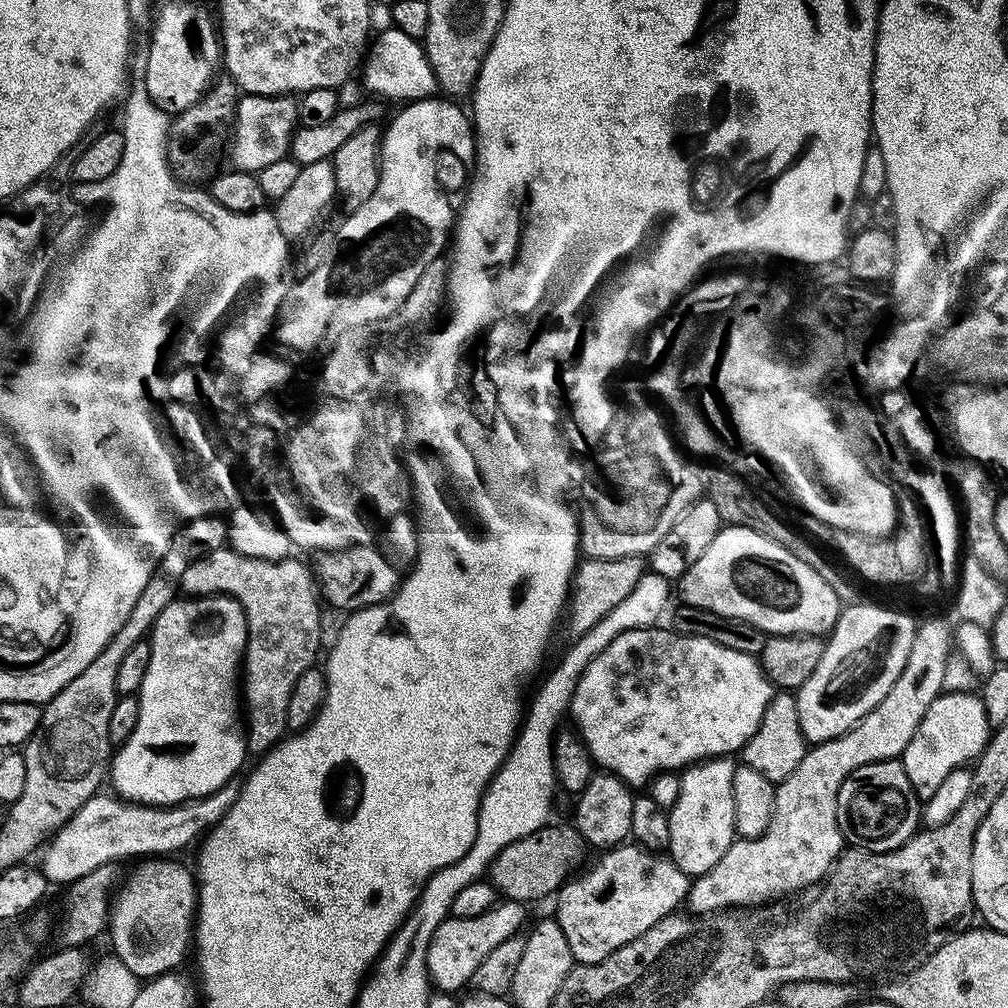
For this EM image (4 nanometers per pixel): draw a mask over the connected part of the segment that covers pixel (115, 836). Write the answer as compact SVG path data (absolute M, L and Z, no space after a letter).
M229 782L201 800L188 800L171 808L133 804L112 794L94 795L47 841L43 849L44 877L49 885L67 886L90 874L90 870L98 870L98 866L103 864L116 864L131 856L164 858L169 854L178 854L174 852L182 851L187 844L195 845L209 828L223 818L226 810L230 810L235 802L237 791L237 785Z

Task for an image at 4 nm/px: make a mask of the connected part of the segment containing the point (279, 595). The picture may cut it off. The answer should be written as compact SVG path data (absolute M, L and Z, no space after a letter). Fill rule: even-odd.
M227 546L198 558L181 580L180 592L185 597L228 596L240 603L246 614L249 644L244 647L242 661L242 712L246 717L246 748L249 753L266 753L284 739L288 728L286 705L290 703L290 690L294 690L294 682L298 682L298 678L317 663L316 647L320 644L320 610L316 606L318 586L313 569L294 559L263 561Z

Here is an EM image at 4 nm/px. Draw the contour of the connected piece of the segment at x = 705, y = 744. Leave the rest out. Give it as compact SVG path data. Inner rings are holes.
M660 627L635 628L618 634L618 638L614 638L614 642L610 642L610 646L606 646L606 650L602 650L588 663L586 670L578 678L578 686L574 690L571 702L568 703L568 712L570 717L572 716L573 724L571 727L574 729L575 735L579 736L581 742L586 746L586 750L592 755L593 765L605 773L617 776L621 782L633 790L643 789L657 773L676 772L687 768L690 764L699 764L701 760L728 758L739 753L754 734L754 730L758 730L758 722L762 720L762 714L766 712L766 706L774 695L774 685L768 680L757 657L742 654L738 650L730 650L730 646L722 646L710 638L681 636L679 632L673 632L667 627L664 627L665 629Z

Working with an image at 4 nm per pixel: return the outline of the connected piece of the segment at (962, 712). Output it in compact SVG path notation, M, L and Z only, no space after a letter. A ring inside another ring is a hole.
M968 690L941 691L930 702L930 710L926 710L918 730L914 730L914 738L910 738L902 757L906 778L910 778L910 786L921 801L929 800L952 771L971 765L987 746L989 735L990 725L979 695Z

